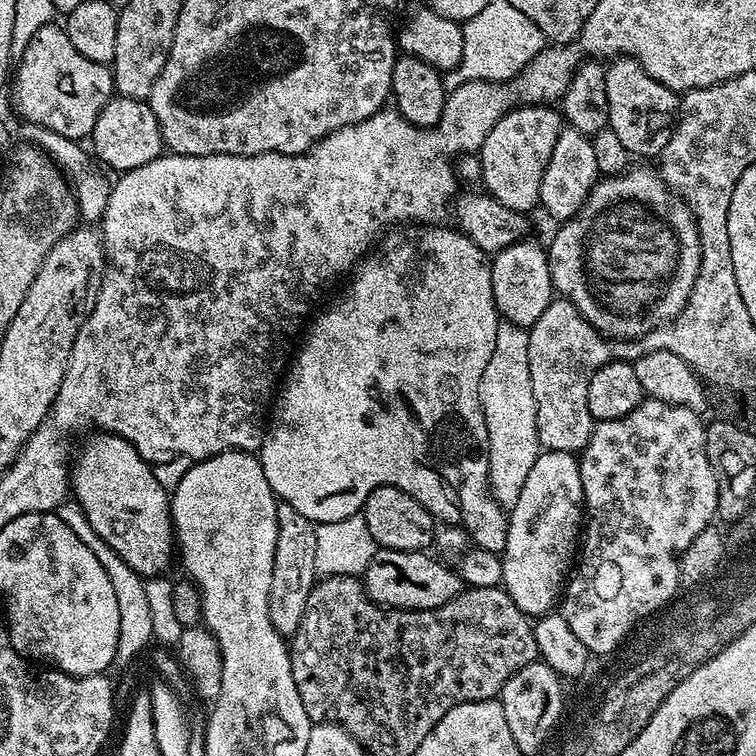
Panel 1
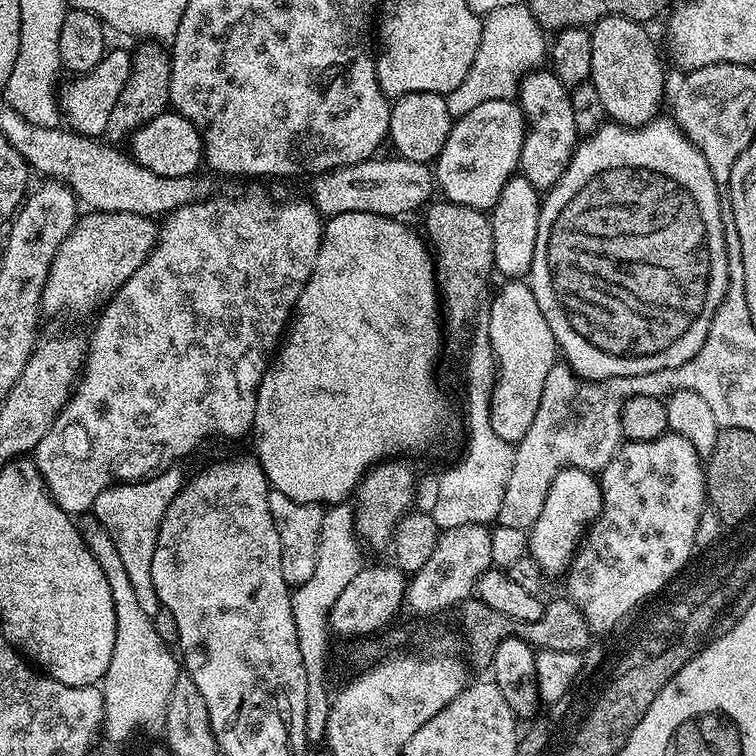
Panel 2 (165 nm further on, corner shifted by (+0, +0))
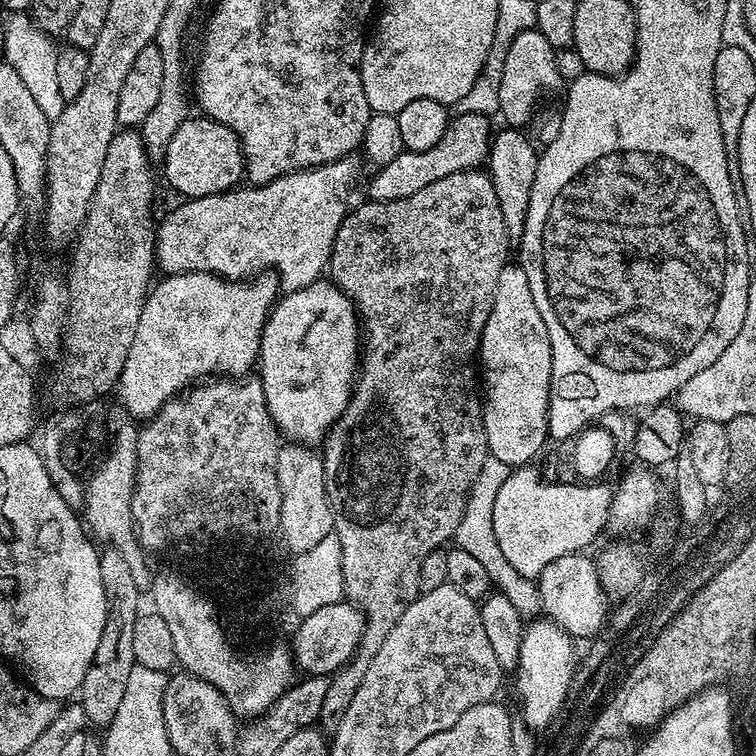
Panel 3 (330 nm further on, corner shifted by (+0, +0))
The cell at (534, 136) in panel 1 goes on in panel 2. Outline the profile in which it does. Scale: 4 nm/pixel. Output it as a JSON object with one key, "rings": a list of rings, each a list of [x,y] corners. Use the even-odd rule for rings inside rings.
{"rings":[[[516,100],[482,102],[482,106],[470,110],[470,114],[459,117],[453,123],[450,134],[446,138],[446,146],[442,146],[439,156],[434,161],[434,184],[439,195],[441,192],[444,195],[441,197],[449,204],[470,206],[487,213],[498,202],[508,179],[517,175],[527,133],[528,121]]]}

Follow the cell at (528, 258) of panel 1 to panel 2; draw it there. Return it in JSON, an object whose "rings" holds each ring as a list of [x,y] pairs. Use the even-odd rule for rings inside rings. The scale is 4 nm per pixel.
{"rings":[[[519,174],[512,176],[502,188],[498,202],[490,210],[494,234],[494,268],[504,278],[524,278],[532,271],[534,246],[538,242],[538,218],[540,217],[541,193]]]}

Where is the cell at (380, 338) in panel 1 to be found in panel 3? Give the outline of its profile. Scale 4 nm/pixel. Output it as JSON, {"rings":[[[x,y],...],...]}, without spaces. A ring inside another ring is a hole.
{"rings":[[[331,279],[315,280],[310,286],[302,286],[302,290],[294,290],[277,299],[260,335],[258,378],[266,394],[270,418],[289,441],[316,446],[328,435],[328,429],[336,425],[348,405],[361,351],[362,329],[356,305]]]}

